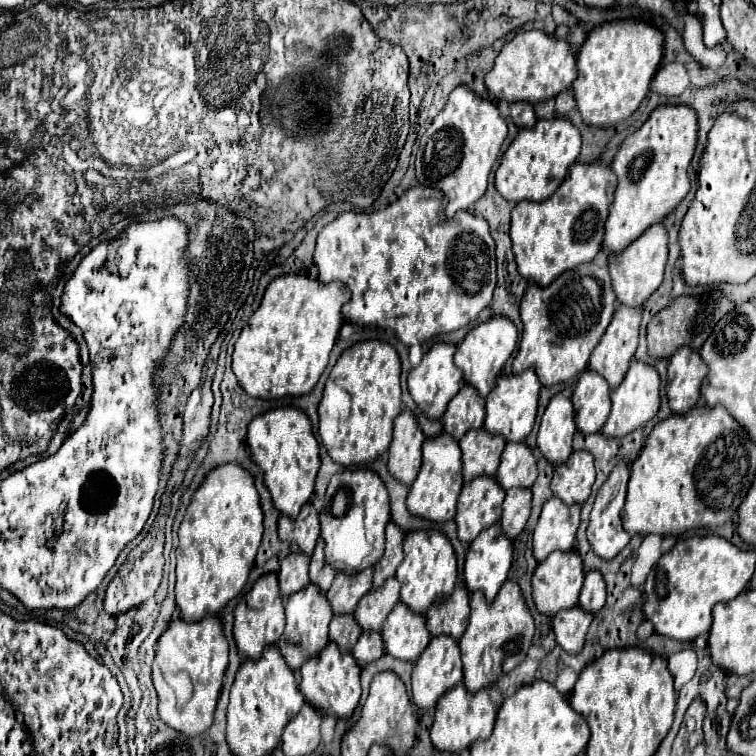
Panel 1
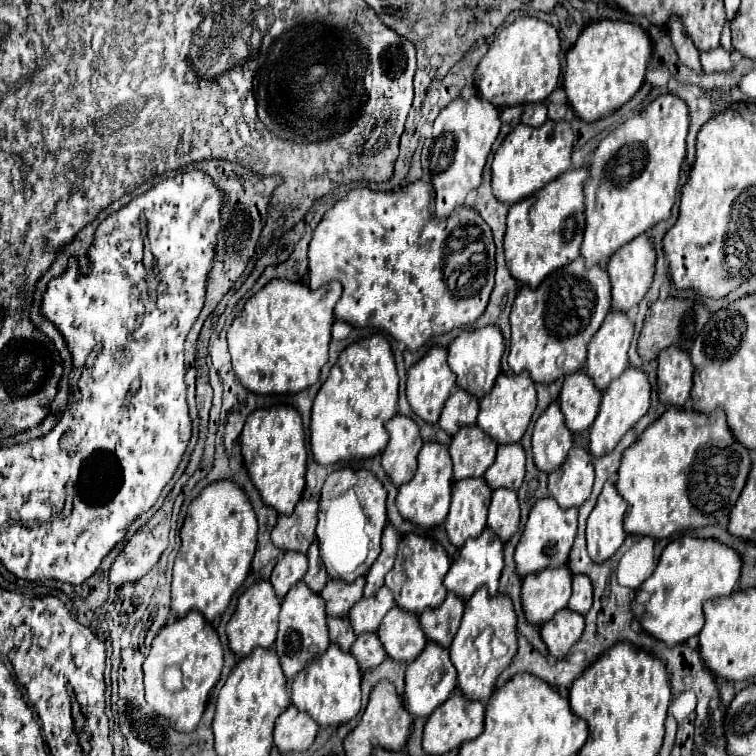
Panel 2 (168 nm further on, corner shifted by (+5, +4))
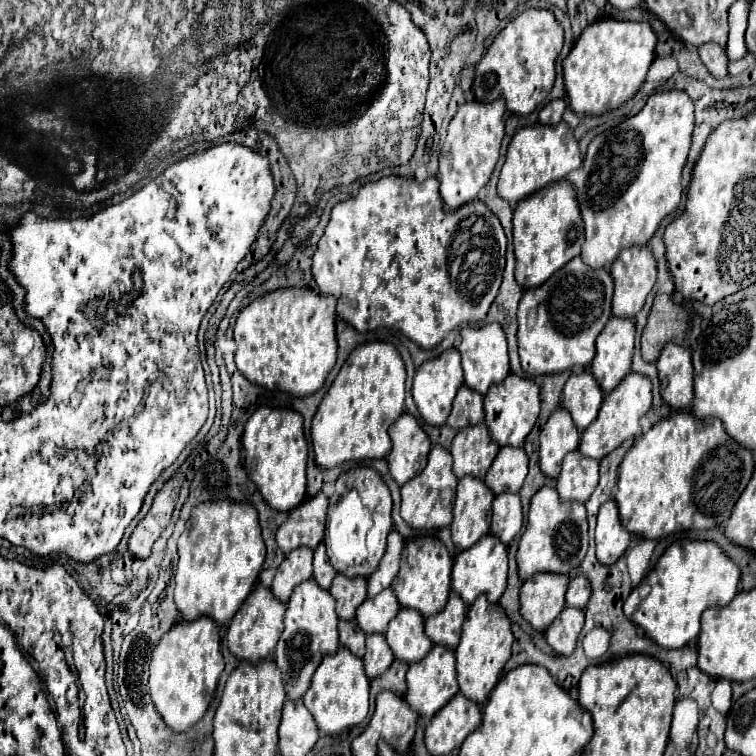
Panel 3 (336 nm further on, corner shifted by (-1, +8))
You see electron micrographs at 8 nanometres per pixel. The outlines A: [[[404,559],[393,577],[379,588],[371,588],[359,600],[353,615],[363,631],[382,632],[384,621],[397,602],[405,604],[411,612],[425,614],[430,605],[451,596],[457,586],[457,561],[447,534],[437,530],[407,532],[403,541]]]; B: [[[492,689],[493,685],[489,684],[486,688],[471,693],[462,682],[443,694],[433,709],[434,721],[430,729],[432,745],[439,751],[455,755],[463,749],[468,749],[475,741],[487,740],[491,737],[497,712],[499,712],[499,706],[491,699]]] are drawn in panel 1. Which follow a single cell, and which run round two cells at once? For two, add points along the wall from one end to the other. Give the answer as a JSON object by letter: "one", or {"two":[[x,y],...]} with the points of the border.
{"A":{"two":[[394,576],[400,585],[400,601]]},"B":"one"}

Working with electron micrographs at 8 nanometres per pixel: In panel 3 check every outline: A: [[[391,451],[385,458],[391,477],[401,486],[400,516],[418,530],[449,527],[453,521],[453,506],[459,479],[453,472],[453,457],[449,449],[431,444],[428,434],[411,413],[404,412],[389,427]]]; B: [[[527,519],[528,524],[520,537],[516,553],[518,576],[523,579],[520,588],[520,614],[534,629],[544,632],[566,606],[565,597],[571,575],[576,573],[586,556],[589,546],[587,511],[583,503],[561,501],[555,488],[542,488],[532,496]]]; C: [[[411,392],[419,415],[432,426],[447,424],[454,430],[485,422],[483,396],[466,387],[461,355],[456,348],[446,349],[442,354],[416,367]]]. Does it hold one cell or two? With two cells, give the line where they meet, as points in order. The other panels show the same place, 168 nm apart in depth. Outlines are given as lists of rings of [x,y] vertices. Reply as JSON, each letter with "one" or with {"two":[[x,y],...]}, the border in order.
{"A":{"two":[[433,444],[427,452],[423,468],[400,485]]},"B":{"two":[[570,575],[543,571],[535,572],[523,580]]},"C":{"two":[[464,384],[455,392],[451,409],[445,421],[446,423]]}}

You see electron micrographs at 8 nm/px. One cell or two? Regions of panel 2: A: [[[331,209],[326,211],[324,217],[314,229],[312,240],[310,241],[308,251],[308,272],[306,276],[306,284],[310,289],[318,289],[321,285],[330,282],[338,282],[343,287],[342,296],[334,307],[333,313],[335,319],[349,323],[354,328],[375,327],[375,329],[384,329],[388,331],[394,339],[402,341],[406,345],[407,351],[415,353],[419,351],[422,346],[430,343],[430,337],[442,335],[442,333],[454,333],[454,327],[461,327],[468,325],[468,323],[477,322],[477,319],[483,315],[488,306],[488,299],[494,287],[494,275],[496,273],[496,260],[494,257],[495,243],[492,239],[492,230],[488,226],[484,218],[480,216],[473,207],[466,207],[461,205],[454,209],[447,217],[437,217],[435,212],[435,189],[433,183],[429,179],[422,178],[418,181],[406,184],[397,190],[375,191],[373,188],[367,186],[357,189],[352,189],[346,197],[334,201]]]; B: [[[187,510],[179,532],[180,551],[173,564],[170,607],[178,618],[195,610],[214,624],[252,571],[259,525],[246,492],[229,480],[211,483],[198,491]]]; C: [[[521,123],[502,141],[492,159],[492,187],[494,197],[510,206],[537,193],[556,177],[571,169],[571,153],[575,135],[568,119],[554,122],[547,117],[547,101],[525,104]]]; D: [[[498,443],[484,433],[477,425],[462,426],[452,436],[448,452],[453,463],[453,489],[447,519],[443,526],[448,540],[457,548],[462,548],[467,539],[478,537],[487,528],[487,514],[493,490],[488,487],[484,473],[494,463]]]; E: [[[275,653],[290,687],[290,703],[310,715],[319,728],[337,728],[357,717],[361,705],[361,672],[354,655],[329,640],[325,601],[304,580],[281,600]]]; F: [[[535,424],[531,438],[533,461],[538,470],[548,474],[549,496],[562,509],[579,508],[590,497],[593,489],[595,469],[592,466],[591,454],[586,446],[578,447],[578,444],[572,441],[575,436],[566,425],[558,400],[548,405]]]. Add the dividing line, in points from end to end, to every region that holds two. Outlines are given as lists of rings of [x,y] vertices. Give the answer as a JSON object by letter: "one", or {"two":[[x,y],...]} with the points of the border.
{"A":"one","B":"one","C":{"two":[[548,120],[537,126],[521,123]]},"D":{"two":[[482,478],[466,477],[454,481]]},"E":{"two":[[330,643],[323,652],[315,657],[289,683]]},"F":{"two":[[574,443],[566,453],[564,460],[548,474]]}}

